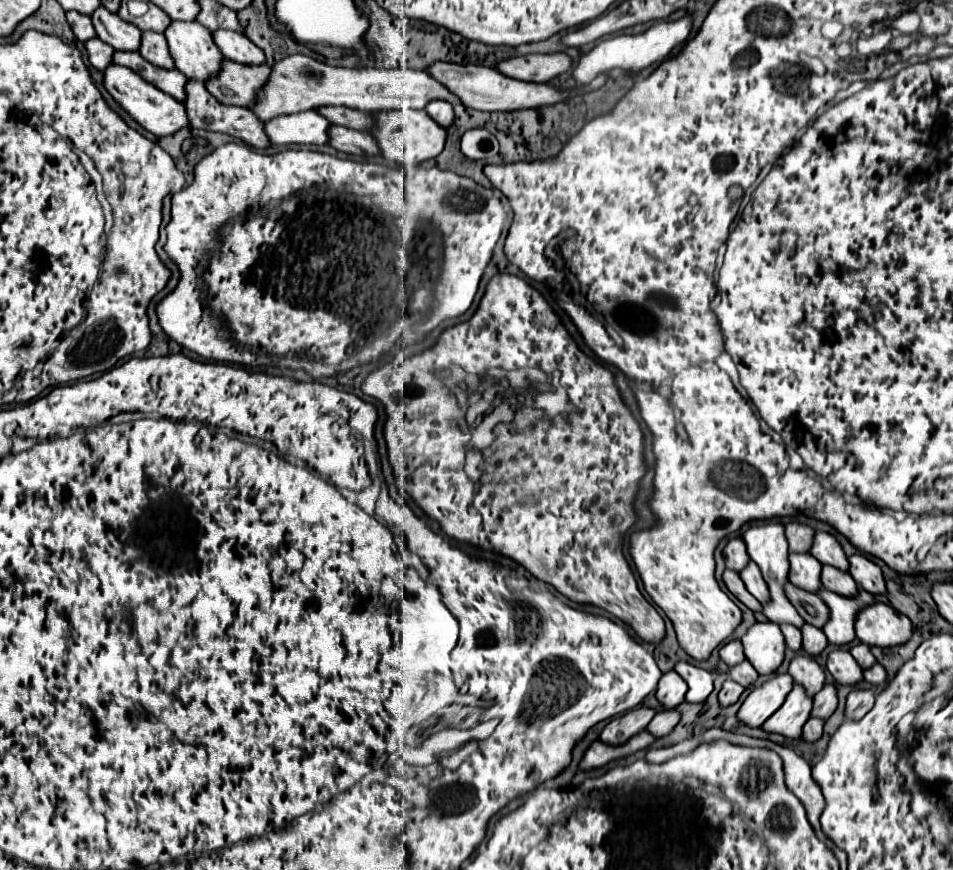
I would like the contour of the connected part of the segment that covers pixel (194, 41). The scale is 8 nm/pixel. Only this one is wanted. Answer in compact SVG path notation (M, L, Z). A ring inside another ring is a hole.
M172 21L164 35L168 39L174 65L186 77L206 81L218 71L224 57L214 45L212 33L204 25L196 21Z

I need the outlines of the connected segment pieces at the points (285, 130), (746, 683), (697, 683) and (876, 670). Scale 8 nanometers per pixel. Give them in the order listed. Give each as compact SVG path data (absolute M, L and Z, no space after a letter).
M306 111L306 113L292 113L286 117L274 117L274 121L264 121L264 131L268 135L268 139L274 145L324 145L328 141L328 131L330 121L324 119L322 115L318 115L316 111Z
M742 661L742 663L734 665L734 667L730 667L728 675L730 675L730 679L734 679L736 683L740 683L742 687L750 687L750 685L756 681L756 677L758 677L756 669L754 669L748 661Z
M686 661L676 663L674 671L688 683L686 701L690 701L690 703L702 703L714 691L714 677L712 677L710 671L700 669L696 665L690 665Z
M876 663L876 665L872 665L870 669L864 671L864 679L872 685L882 685L886 681L886 671L882 669L882 665Z

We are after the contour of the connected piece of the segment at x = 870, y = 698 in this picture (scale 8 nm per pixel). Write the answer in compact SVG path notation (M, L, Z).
M852 689L846 701L846 719L862 719L874 707L874 691Z

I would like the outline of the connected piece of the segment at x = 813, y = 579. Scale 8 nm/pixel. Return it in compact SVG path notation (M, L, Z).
M790 553L790 583L804 591L816 593L820 589L822 563L810 553Z

